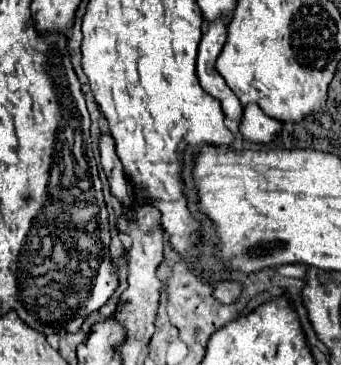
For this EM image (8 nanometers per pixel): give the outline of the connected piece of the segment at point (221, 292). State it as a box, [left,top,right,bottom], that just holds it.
[215,282,241,302]

